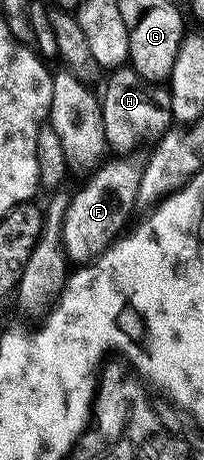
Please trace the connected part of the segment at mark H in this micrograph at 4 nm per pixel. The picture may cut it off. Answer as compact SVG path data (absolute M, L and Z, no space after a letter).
M131 65L112 68L108 72L105 92L100 92L103 133L108 150L113 153L129 153L140 143L148 144L174 126L171 97L168 86L147 81Z

